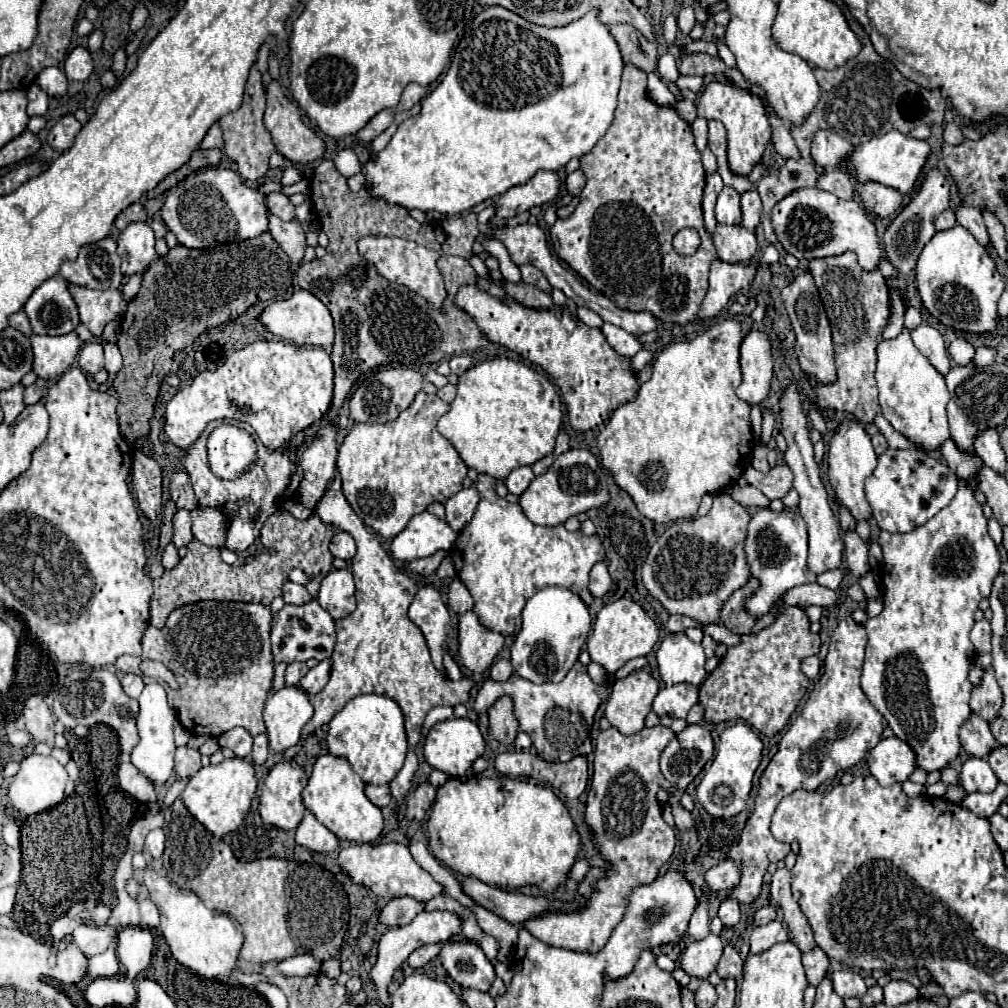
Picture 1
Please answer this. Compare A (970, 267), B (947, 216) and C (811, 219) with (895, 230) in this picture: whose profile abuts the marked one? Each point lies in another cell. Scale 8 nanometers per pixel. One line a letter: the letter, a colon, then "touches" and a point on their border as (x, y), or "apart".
A: touches (922, 249)
B: touches (936, 217)
C: touches (883, 249)

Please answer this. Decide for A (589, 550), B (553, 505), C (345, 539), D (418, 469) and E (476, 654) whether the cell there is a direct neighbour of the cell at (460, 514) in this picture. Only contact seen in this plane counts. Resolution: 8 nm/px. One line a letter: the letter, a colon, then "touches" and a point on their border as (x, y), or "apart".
A: touches (477, 506)
B: apart
C: apart
D: touches (453, 494)
E: apart

